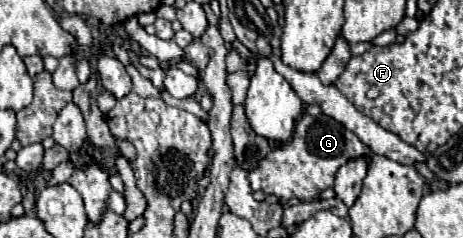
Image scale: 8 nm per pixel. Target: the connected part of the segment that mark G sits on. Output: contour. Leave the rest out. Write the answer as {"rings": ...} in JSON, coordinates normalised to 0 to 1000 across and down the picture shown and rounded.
{"rings":[[[657,475],[639,517],[631,584],[583,634],[536,727],[536,752],[549,803],[596,819],[605,853],[618,853],[622,836],[678,845],[700,794],[721,777],[721,727],[730,718],[734,693],[743,693],[765,660],[790,660],[790,651],[799,651],[799,626],[743,525],[704,483],[674,492]]]}

